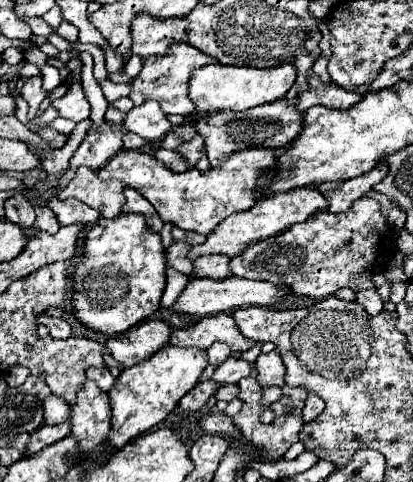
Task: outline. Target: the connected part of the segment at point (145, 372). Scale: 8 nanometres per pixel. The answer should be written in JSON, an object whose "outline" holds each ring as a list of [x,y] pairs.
{"outline":[[[166,343],[150,359],[130,369],[124,369],[116,383],[112,385],[112,389],[108,391],[112,405],[112,431],[108,443],[124,447],[132,437],[146,433],[154,425],[164,421],[170,415],[170,411],[178,405],[178,401],[190,389],[194,389],[206,367],[208,367],[206,351],[198,347],[178,347]]]}

